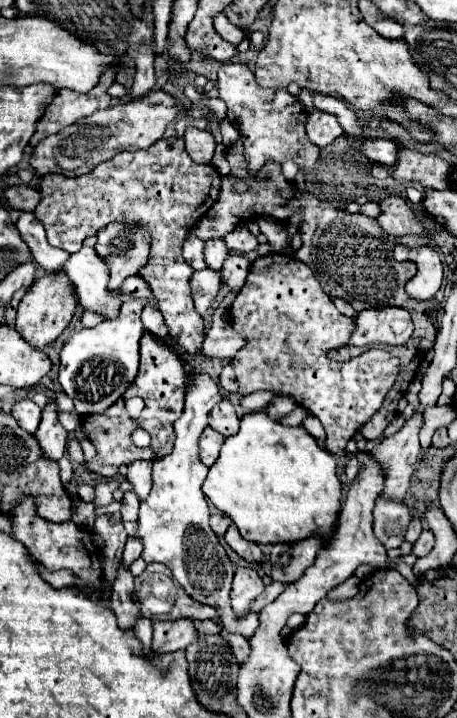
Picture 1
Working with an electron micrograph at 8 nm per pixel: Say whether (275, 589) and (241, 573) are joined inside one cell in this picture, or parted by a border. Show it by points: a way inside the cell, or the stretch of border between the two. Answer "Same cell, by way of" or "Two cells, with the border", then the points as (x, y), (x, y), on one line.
Two cells, with the border (247, 613), (249, 605), (254, 600), (256, 600), (258, 596), (260, 596), (260, 594), (264, 591), (265, 586)

